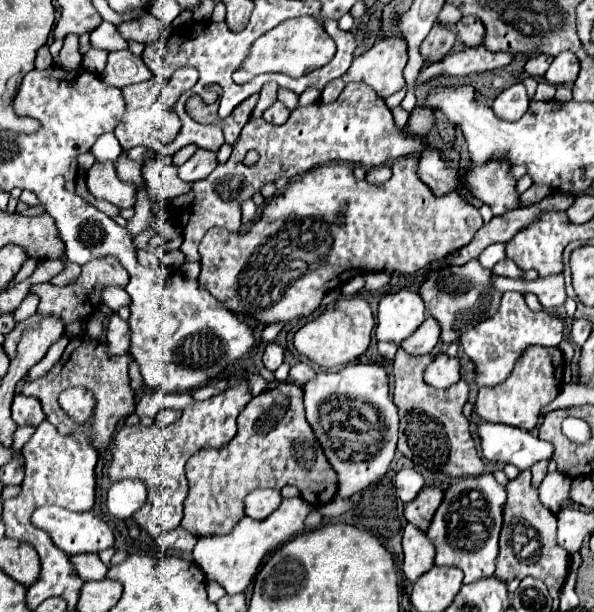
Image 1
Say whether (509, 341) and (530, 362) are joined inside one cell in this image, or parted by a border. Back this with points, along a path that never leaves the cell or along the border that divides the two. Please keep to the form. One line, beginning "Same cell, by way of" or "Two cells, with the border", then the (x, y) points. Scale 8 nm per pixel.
Two cells, with the border (479, 389), (496, 387), (504, 383), (512, 373), (512, 370), (514, 370), (516, 362), (524, 355), (528, 348), (558, 347)

